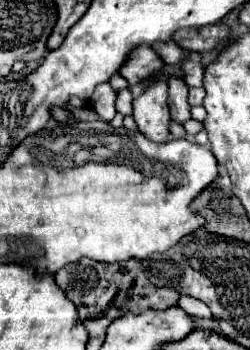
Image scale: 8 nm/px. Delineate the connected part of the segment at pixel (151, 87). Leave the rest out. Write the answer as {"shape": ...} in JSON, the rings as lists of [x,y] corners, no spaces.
{"shape":[[[162,80],[150,82],[142,96],[134,100],[134,120],[140,132],[152,142],[168,140],[170,112],[168,112],[168,84]]]}

